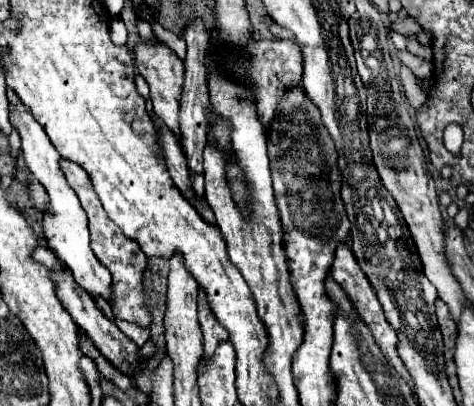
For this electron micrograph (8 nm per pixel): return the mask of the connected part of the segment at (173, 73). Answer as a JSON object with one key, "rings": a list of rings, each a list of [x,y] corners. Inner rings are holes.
{"rings":[[[140,43],[136,47],[134,59],[136,59],[138,73],[150,85],[150,99],[154,103],[154,113],[174,133],[176,141],[182,143],[182,133],[180,133],[180,123],[178,123],[178,111],[180,111],[180,95],[182,95],[182,85],[184,85],[184,63],[176,57],[176,53],[170,47],[166,47],[166,45],[150,47],[146,43]]]}

